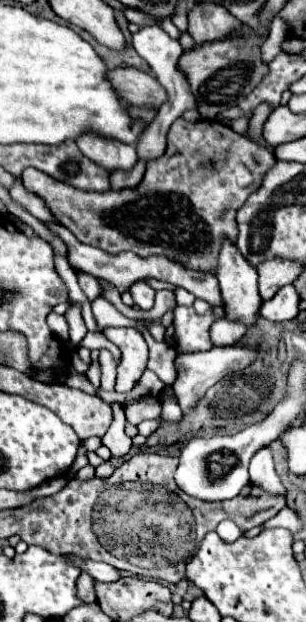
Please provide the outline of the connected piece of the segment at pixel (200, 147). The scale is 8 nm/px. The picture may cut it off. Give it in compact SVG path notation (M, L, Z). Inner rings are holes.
M178 117L168 131L164 157L148 163L142 183L134 189L90 193L72 189L38 171L24 169L28 191L40 195L54 217L66 225L80 243L96 245L108 253L132 251L140 257L164 255L190 269L214 273L218 265L220 237L236 239L236 211L262 185L264 173L276 163L268 149L234 133L228 125L204 119L200 125ZM174 177L174 179L164 179Z

